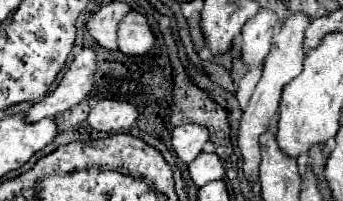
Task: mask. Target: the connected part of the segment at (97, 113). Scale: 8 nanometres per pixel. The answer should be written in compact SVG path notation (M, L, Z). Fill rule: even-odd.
M102 99L88 113L88 125L98 133L116 133L134 125L138 111L134 105L124 101Z

